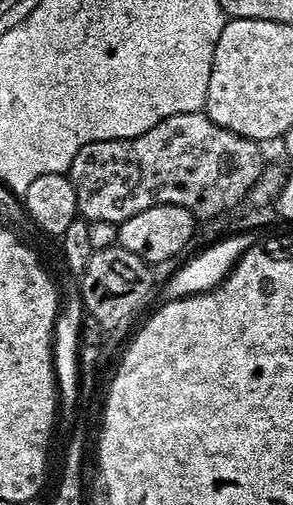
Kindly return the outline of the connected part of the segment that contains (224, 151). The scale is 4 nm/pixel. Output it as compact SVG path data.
M203 111L187 112L186 114L174 114L170 118L158 122L158 126L150 126L150 130L146 130L146 134L138 134L134 138L103 140L102 142L90 142L90 146L82 146L82 150L78 150L78 154L74 154L74 162L68 168L66 175L74 186L76 211L83 219L89 222L97 220L98 222L110 222L119 225L126 218L134 218L134 214L142 214L142 210L150 210L150 206L158 206L159 204L182 206L186 210L190 210L192 215L201 221L212 220L215 216L220 216L223 212L230 211L239 200L243 201L247 197L249 190L254 186L254 182L258 182L258 178L266 167L264 152L260 148L263 147L257 141L245 136L239 136L222 126L218 126Z

